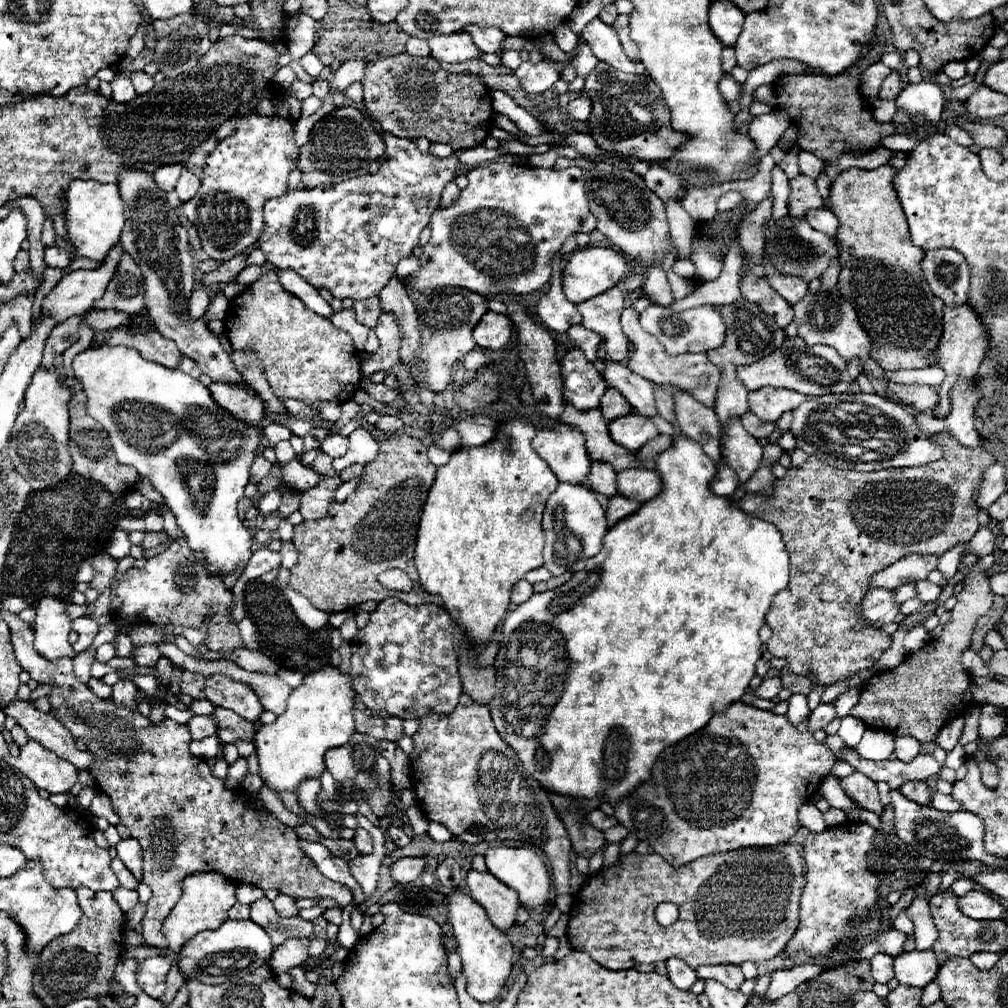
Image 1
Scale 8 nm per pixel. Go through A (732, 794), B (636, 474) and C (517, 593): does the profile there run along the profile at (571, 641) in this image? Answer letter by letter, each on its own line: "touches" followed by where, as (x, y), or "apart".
A: touches (672, 744)
B: touches (660, 488)
C: touches (526, 600)

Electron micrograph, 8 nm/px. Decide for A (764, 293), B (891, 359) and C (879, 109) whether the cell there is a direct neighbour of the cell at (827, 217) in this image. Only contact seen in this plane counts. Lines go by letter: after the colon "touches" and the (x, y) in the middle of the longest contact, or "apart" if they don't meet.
A: apart
B: touches (837, 221)
C: apart

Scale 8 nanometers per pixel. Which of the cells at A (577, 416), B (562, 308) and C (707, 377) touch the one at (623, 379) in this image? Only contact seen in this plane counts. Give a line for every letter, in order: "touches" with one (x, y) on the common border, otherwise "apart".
A: apart
B: apart
C: touches (638, 374)

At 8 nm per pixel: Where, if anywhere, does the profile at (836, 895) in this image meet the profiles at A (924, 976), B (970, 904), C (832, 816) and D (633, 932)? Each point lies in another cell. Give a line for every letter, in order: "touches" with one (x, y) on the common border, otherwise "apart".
A: apart
B: apart
C: touches (838, 825)
D: touches (800, 896)

